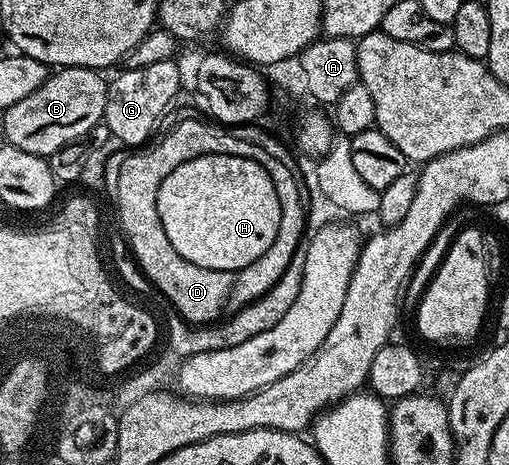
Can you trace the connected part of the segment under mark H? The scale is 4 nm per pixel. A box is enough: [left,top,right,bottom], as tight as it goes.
[157,154,281,274]

